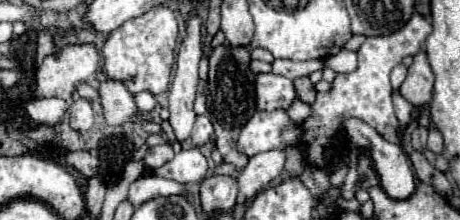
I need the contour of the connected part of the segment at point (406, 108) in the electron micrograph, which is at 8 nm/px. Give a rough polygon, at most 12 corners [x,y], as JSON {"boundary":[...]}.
{"boundary":[[393,92],[395,114],[401,126],[411,120],[413,104]]}

